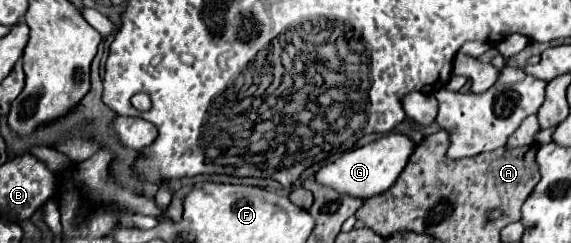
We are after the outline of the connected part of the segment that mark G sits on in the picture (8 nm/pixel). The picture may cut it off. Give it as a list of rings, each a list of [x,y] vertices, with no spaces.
[[[386,134],[386,136],[366,144],[366,146],[360,146],[356,150],[346,152],[336,162],[322,166],[316,174],[316,180],[320,184],[334,188],[336,192],[346,192],[346,194],[352,194],[352,196],[370,198],[370,196],[376,196],[380,192],[386,192],[396,182],[396,178],[400,176],[400,172],[408,164],[414,148],[416,148],[416,142],[410,136]]]

